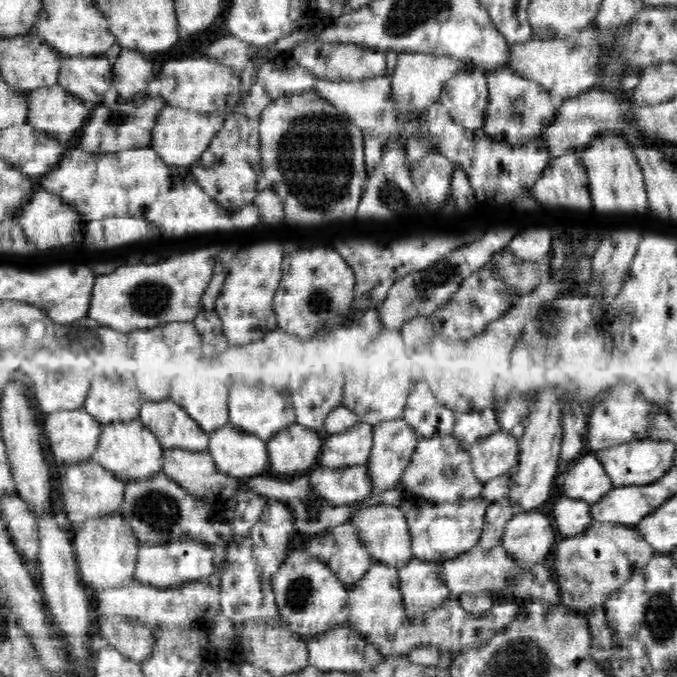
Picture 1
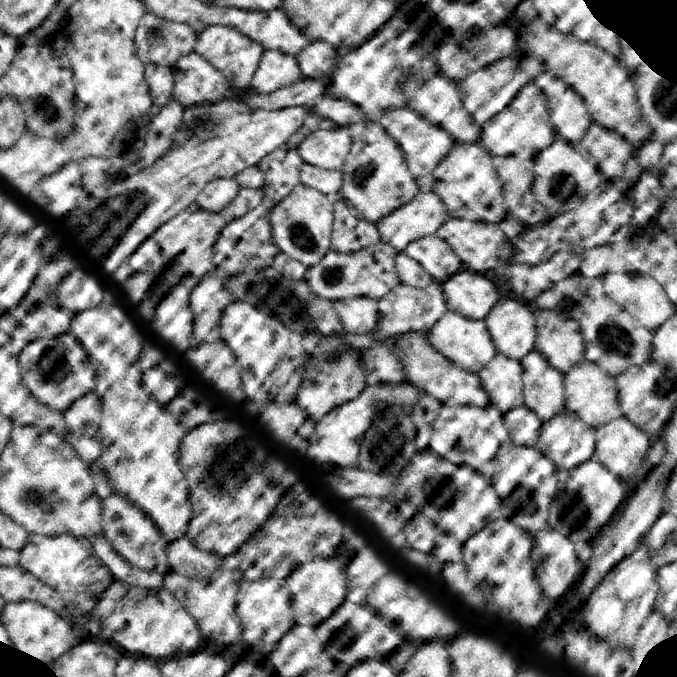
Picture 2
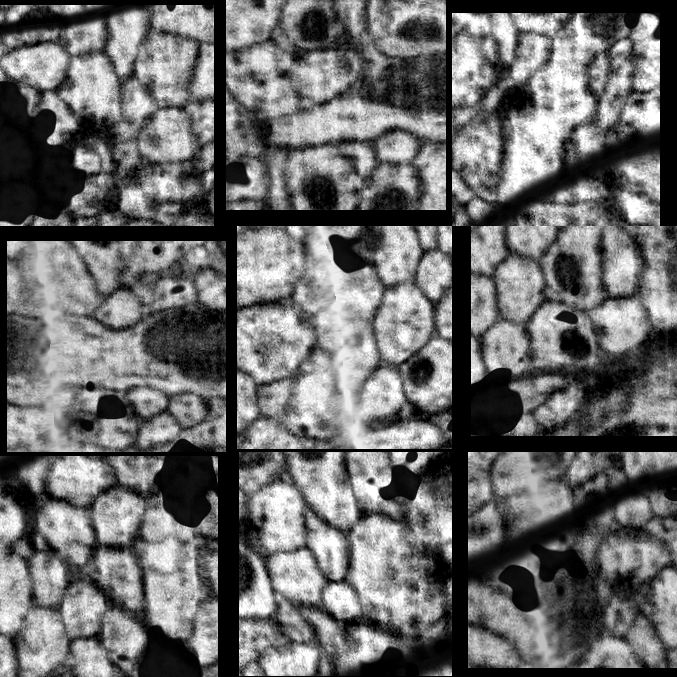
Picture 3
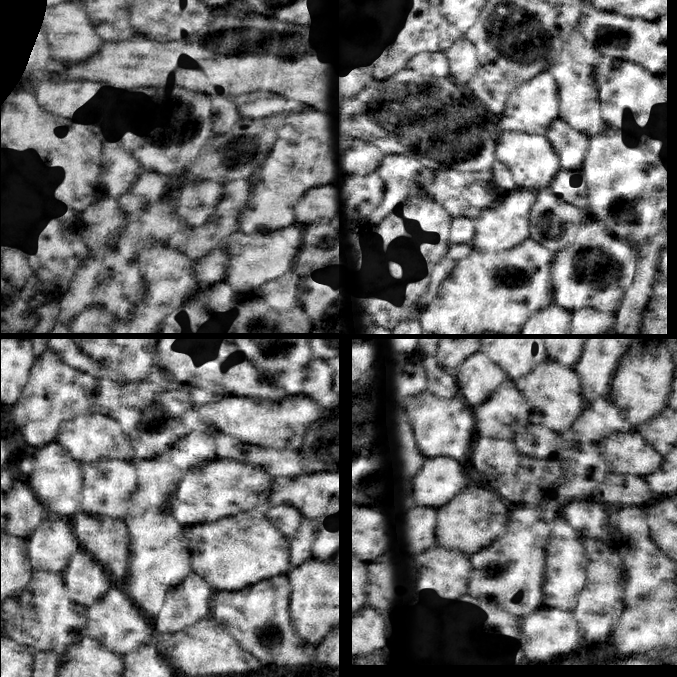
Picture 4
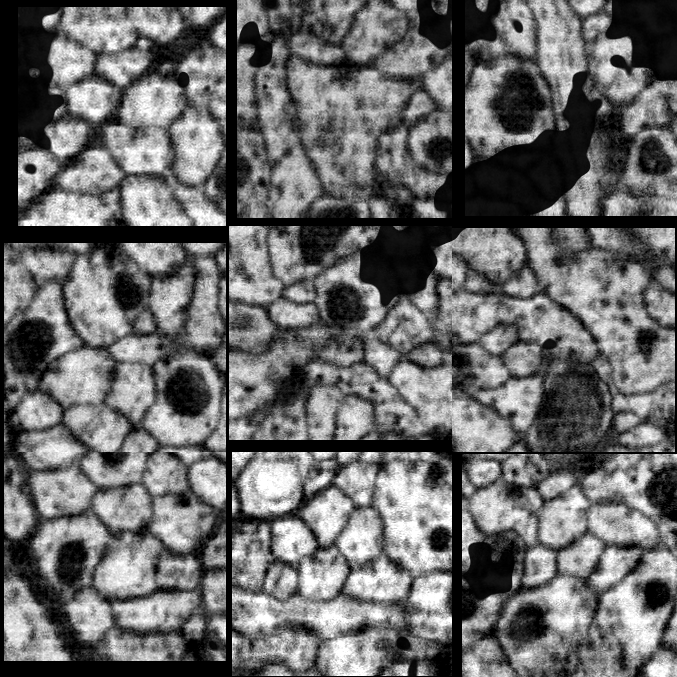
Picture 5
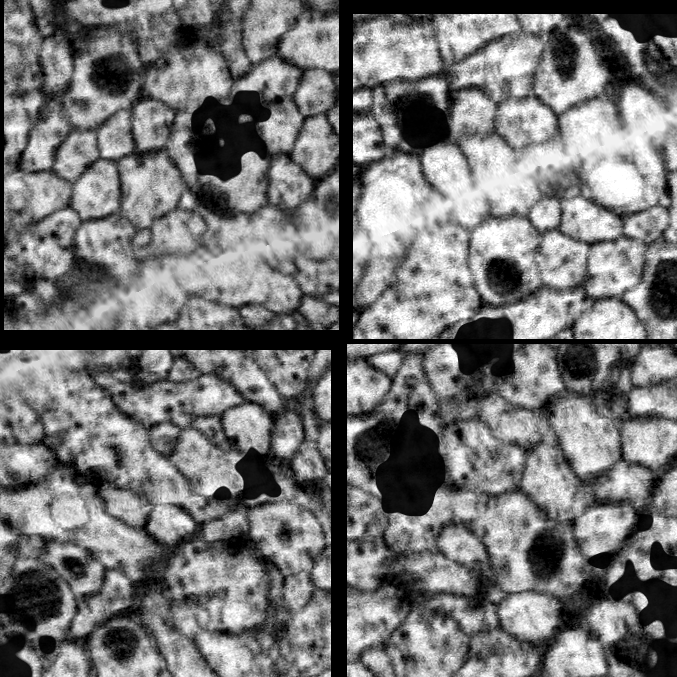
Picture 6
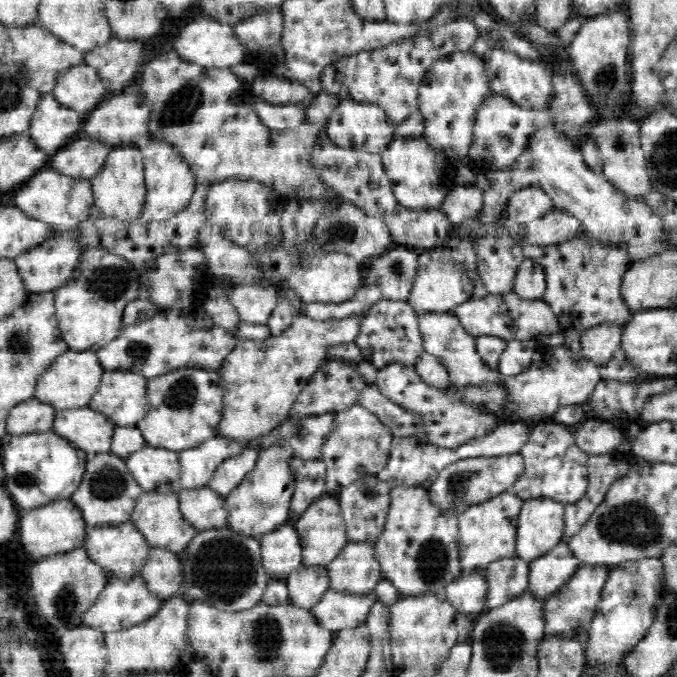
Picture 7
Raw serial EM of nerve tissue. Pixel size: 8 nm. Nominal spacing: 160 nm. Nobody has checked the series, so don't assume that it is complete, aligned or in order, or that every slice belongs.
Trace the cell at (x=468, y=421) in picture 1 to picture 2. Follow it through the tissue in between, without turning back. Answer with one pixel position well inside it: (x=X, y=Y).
(x=327, y=181)

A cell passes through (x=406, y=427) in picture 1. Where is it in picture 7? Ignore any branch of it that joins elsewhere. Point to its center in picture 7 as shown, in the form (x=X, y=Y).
(x=357, y=570)

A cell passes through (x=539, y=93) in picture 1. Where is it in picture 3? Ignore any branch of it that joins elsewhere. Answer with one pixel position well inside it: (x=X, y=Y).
(x=324, y=186)

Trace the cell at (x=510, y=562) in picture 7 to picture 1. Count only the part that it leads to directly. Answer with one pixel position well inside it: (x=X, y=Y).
(x=572, y=517)

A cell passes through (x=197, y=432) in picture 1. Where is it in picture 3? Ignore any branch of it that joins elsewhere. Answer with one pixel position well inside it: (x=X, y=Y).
(x=482, y=252)

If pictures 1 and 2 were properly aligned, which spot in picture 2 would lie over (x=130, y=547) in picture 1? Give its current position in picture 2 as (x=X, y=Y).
(x=645, y=339)

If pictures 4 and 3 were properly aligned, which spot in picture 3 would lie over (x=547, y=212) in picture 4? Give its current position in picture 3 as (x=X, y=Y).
(x=336, y=642)

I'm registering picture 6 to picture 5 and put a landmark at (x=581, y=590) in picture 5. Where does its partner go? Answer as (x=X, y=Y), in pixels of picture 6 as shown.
(x=60, y=132)

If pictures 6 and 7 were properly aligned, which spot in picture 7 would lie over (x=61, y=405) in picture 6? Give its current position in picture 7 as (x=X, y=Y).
(x=621, y=332)

